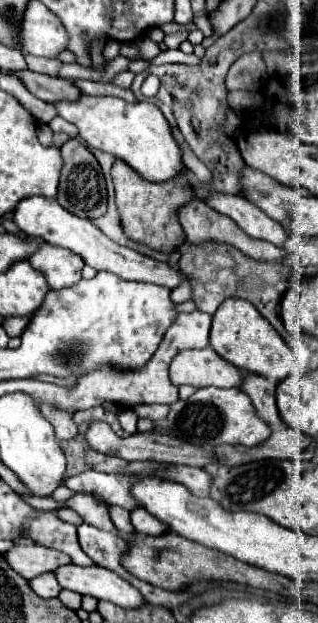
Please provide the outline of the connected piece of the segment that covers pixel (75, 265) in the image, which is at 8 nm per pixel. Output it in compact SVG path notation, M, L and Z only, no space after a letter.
M41 243L39 249L29 257L29 263L41 271L51 289L63 289L81 279L83 259L69 249Z

